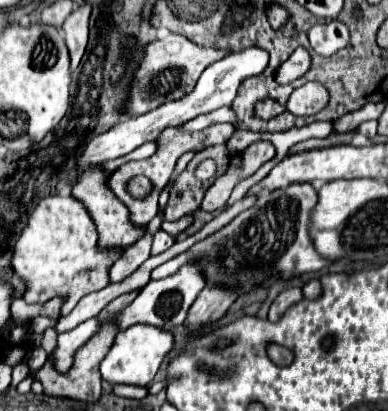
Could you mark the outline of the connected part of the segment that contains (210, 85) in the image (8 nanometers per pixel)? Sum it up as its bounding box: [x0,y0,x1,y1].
[80,46,268,168]

